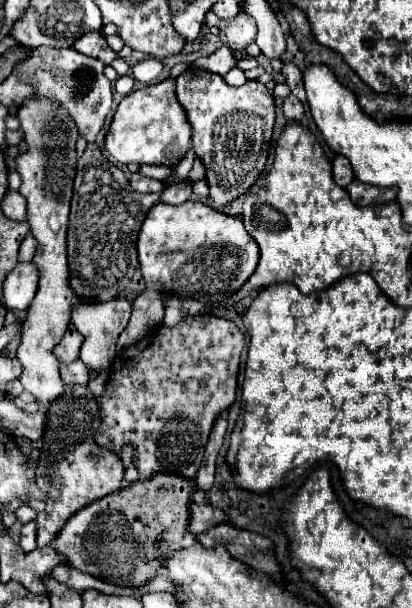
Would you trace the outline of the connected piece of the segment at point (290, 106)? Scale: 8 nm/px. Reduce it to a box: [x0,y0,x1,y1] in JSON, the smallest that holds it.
[283,94,305,122]

